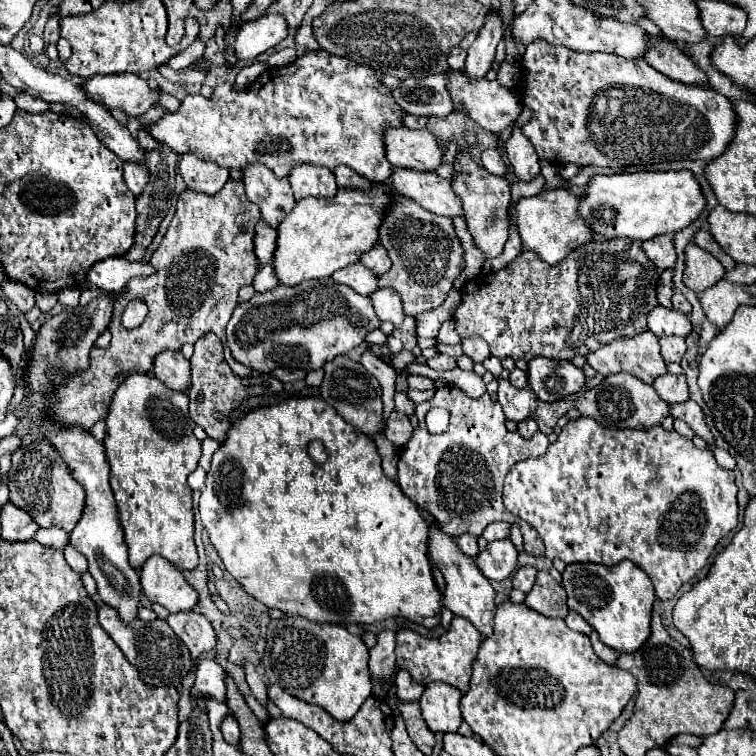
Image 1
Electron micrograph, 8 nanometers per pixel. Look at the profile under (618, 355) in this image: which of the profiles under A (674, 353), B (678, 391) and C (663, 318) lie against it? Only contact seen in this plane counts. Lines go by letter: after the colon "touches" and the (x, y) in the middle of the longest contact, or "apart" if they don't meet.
A: touches (660, 351)
B: touches (658, 376)
C: touches (653, 333)

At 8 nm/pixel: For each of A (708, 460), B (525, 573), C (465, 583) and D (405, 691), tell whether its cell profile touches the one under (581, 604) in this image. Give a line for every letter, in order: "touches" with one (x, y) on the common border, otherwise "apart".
A: touches (616, 564)
B: apart
C: apart
D: apart

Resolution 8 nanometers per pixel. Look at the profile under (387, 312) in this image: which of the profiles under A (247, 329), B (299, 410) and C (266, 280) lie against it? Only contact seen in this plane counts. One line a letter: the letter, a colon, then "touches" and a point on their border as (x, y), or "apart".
A: touches (373, 309)
B: apart
C: apart

